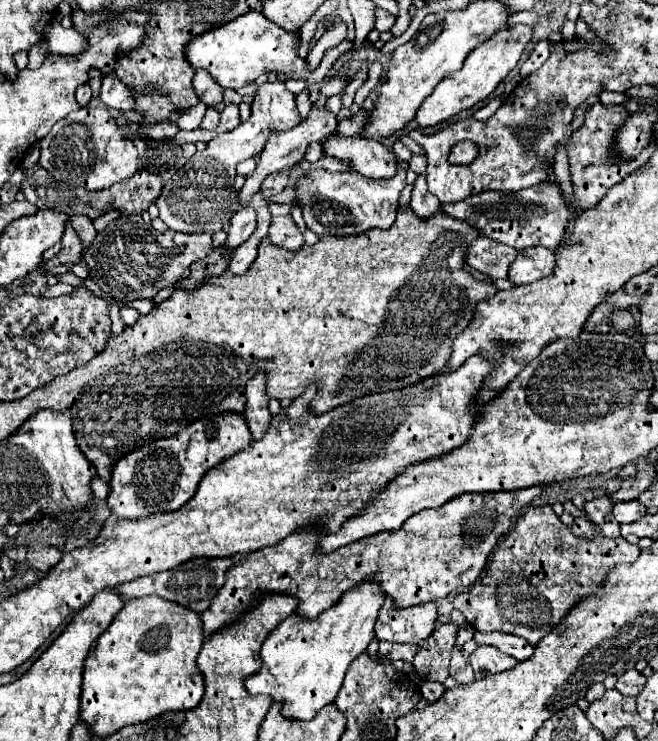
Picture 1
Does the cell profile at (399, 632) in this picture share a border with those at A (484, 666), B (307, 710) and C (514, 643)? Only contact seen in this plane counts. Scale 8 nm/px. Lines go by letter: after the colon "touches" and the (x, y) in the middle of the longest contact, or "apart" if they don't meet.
A: apart
B: touches (377, 616)
C: apart

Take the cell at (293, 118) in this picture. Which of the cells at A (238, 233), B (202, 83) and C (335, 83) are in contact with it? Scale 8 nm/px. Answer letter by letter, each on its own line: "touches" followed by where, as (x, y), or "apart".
A: touches (231, 217)
B: apart
C: apart

